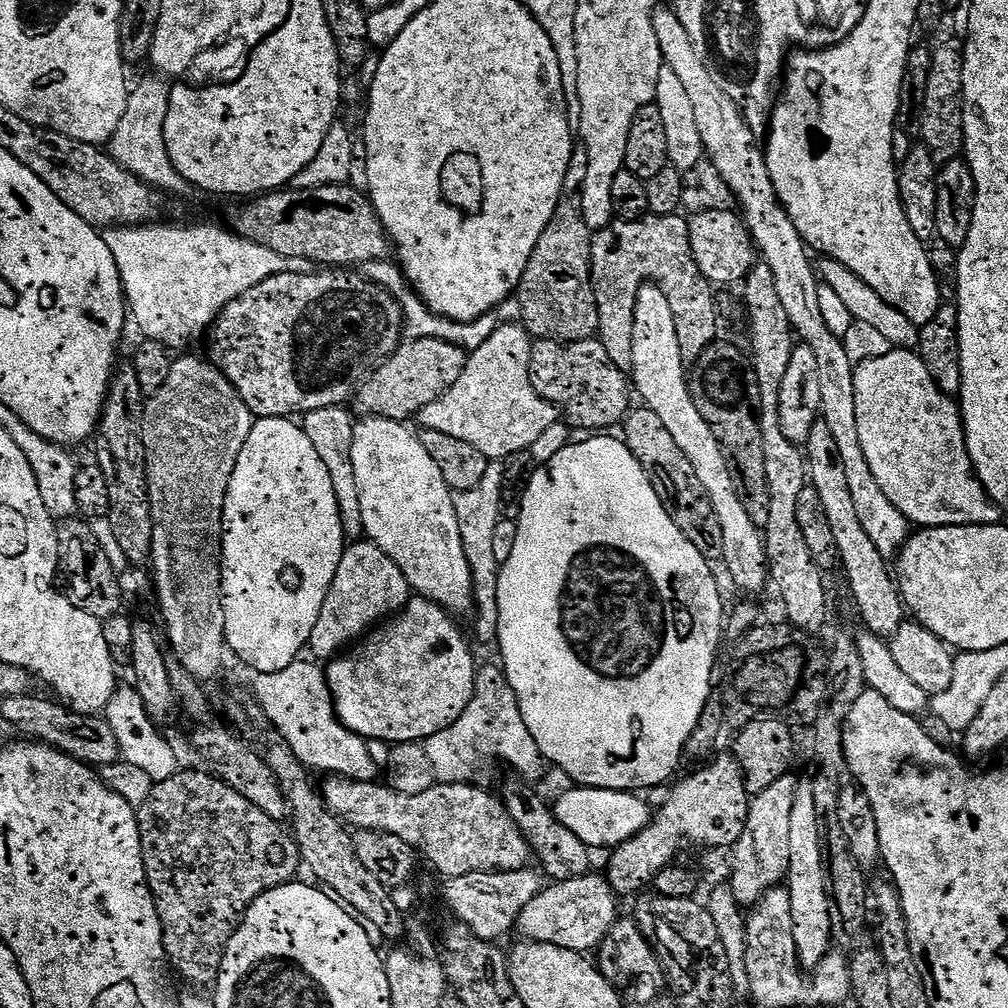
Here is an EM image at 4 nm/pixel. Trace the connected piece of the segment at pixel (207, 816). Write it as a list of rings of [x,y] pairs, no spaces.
[[[179,770],[167,780],[157,783],[152,797],[138,812],[140,837],[144,840],[146,876],[158,918],[164,927],[164,949],[168,962],[192,986],[215,985],[232,936],[244,921],[250,905],[262,893],[293,883],[297,879],[296,871],[302,868],[300,847],[281,821],[258,810],[254,802],[242,798],[238,790],[212,775],[211,771],[203,771]]]

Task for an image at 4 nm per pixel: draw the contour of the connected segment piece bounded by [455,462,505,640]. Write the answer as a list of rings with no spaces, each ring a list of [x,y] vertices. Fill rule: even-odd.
[[[500,462],[488,465],[486,478],[474,490],[461,492],[455,497],[458,526],[462,534],[462,546],[472,570],[472,584],[476,593],[475,611],[480,612],[476,620],[476,632],[484,640],[497,639],[500,626],[500,570],[501,561],[494,554],[494,534],[498,530],[500,513],[500,495],[504,492],[504,467]]]

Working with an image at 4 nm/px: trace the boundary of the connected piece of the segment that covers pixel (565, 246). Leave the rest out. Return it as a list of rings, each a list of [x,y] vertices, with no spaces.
[[[561,201],[556,208],[555,218],[548,223],[547,229],[539,239],[530,262],[527,263],[523,281],[518,289],[520,304],[524,307],[523,323],[533,337],[541,340],[557,340],[563,344],[573,344],[591,340],[599,333],[599,310],[592,287],[592,239],[594,232],[587,226],[577,201]]]

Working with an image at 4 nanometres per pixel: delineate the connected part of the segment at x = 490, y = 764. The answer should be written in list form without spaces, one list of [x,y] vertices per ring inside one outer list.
[[[488,664],[476,674],[476,692],[465,713],[448,729],[425,741],[427,756],[437,783],[475,784],[489,789],[500,762],[514,768],[525,781],[537,782],[544,774],[546,761],[522,716],[516,697],[503,667]]]

